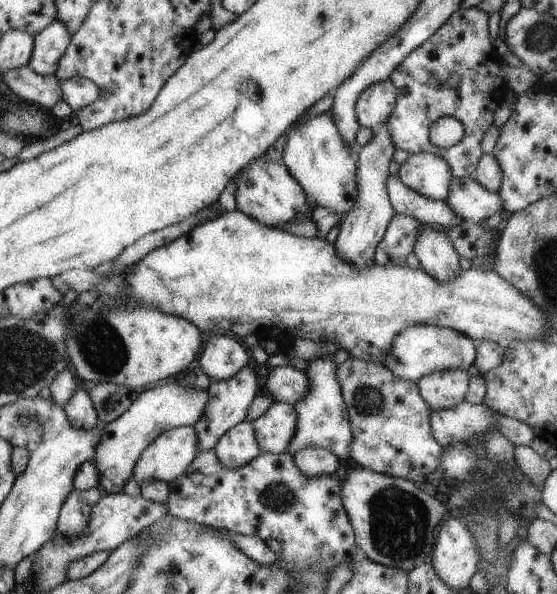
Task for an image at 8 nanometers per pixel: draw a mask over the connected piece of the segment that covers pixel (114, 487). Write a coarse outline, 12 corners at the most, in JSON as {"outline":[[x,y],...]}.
{"outline":[[180,380],[137,394],[103,424],[96,488],[122,492],[155,437],[190,426],[208,393]]}

